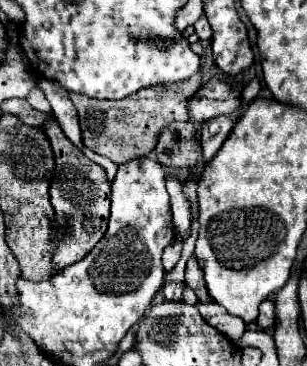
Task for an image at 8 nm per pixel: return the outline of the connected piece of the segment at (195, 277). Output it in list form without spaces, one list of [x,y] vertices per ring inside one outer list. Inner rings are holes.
[[[192,255],[192,257],[188,259],[188,263],[186,263],[186,285],[198,295],[198,299],[200,299],[202,303],[208,303],[208,301],[210,301],[208,289],[204,287],[204,273],[200,271],[194,255]]]

